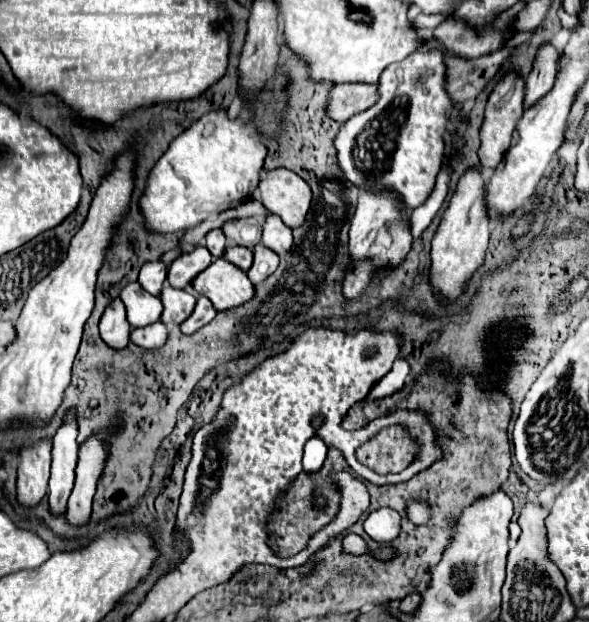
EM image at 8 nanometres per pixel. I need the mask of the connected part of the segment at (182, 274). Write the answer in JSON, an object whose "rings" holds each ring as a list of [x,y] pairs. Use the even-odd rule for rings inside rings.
{"rings":[[[196,247],[190,253],[182,253],[168,269],[168,283],[176,289],[186,289],[210,263],[212,255],[206,247]]]}

